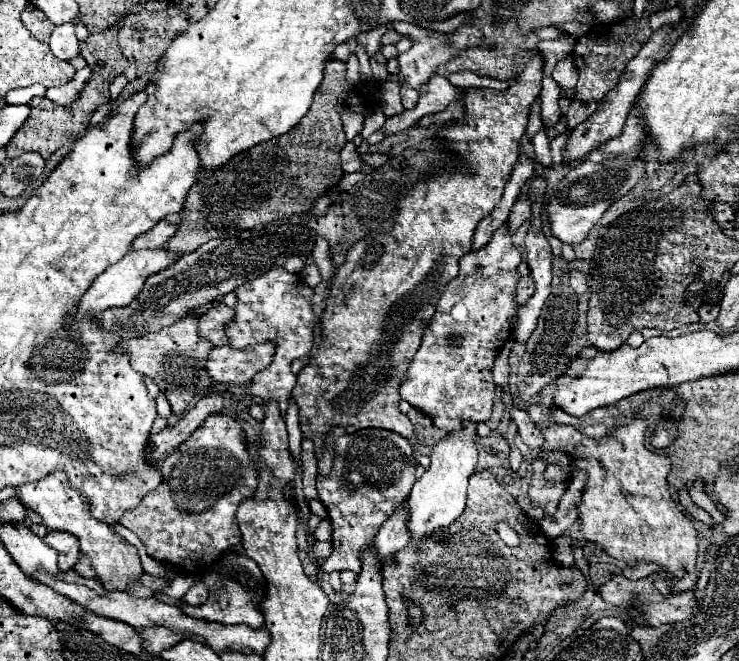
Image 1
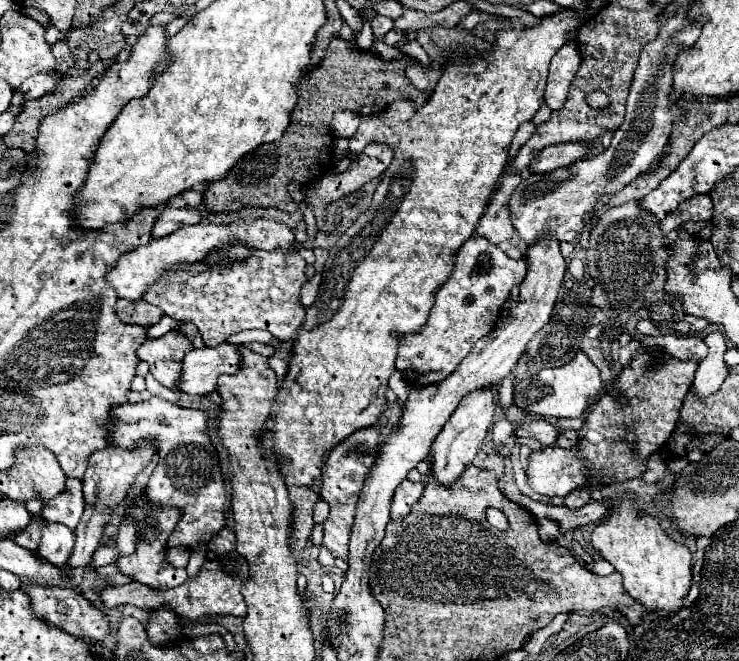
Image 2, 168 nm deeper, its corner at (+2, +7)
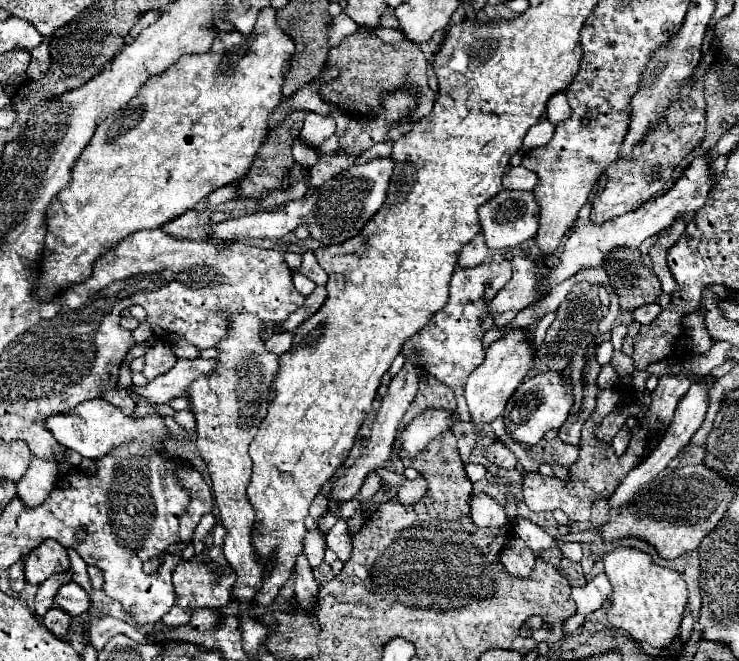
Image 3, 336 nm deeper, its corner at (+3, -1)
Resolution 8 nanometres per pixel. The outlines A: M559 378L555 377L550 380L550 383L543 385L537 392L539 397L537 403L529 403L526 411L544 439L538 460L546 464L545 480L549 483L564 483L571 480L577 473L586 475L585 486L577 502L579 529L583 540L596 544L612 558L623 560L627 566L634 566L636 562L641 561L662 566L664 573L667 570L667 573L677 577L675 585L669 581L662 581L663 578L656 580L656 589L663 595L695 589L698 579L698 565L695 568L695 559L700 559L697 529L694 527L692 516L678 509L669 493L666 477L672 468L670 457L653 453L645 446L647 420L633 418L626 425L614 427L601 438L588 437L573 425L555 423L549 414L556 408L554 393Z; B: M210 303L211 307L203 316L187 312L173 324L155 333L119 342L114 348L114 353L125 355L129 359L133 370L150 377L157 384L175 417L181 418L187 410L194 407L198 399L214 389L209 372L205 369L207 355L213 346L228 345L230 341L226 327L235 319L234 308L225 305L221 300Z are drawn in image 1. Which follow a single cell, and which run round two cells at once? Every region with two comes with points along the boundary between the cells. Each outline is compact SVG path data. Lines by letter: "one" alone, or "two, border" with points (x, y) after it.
A: one
B: two, border (200, 316), (197, 323), (199, 333), (214, 345)

